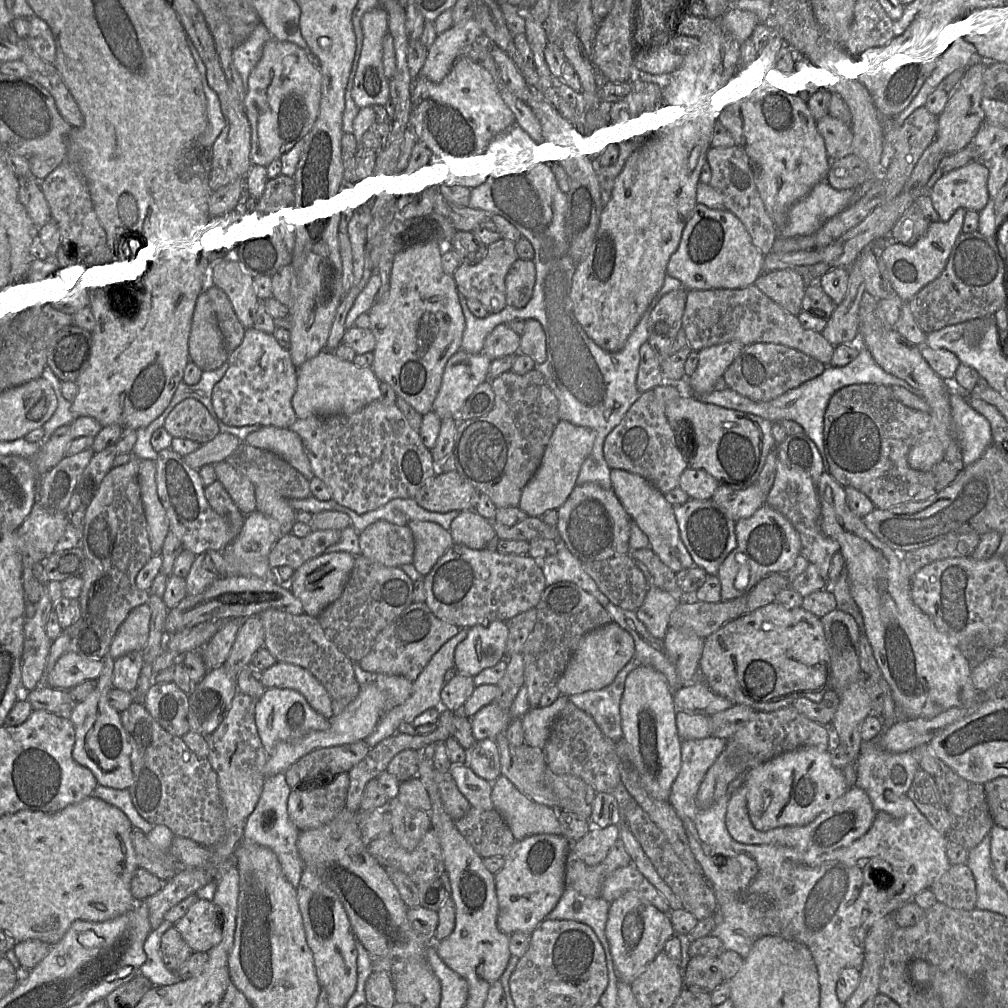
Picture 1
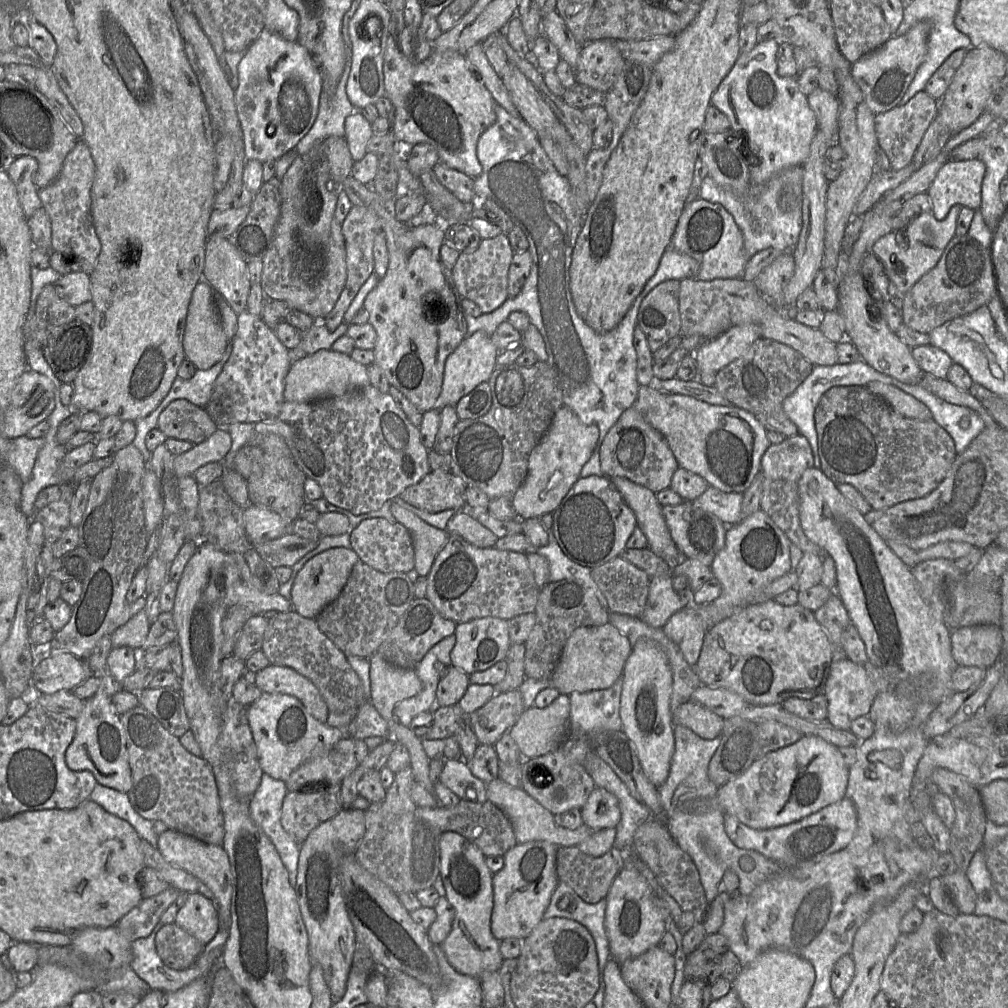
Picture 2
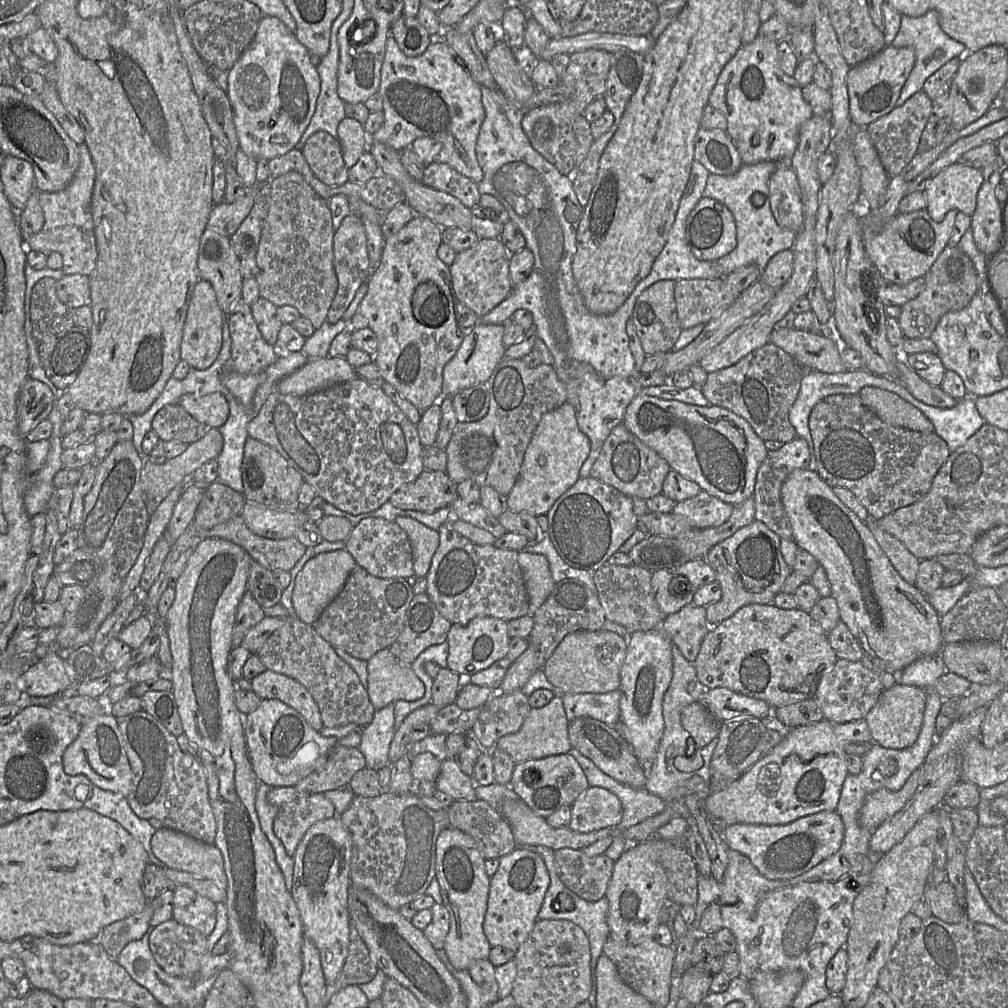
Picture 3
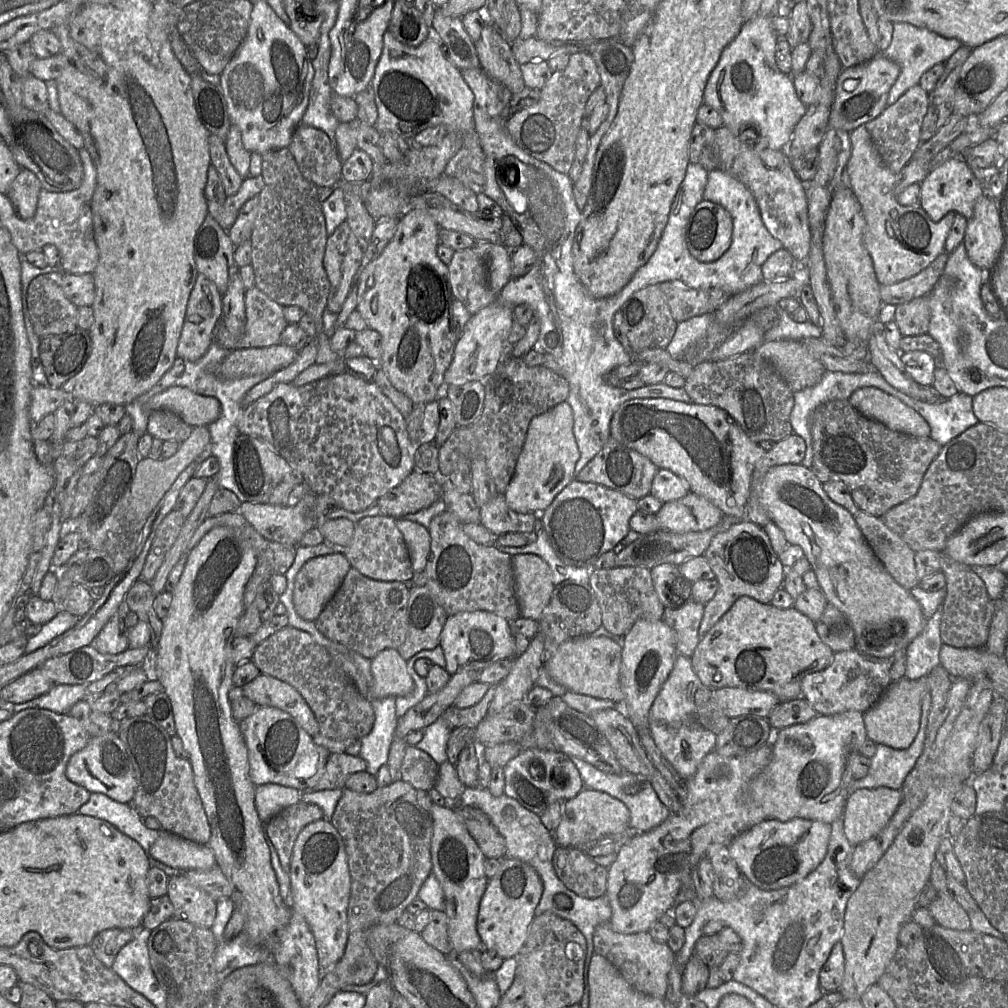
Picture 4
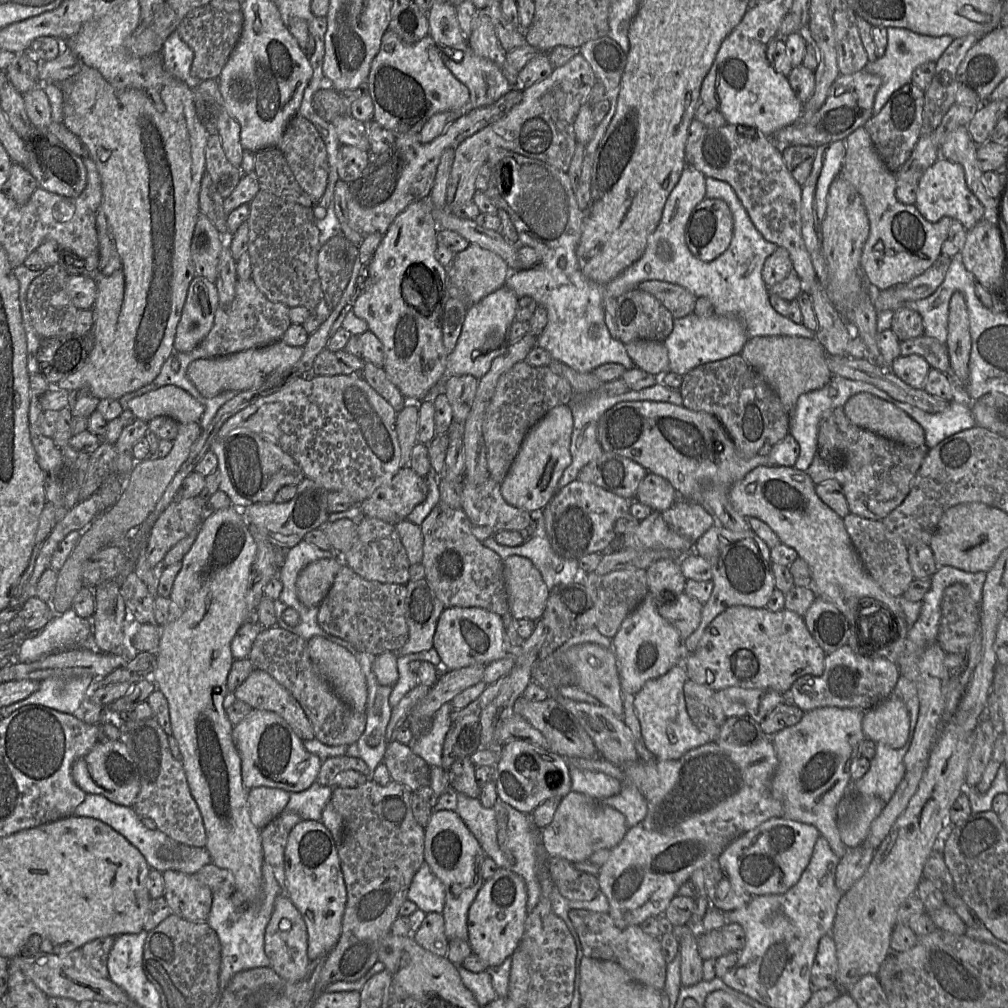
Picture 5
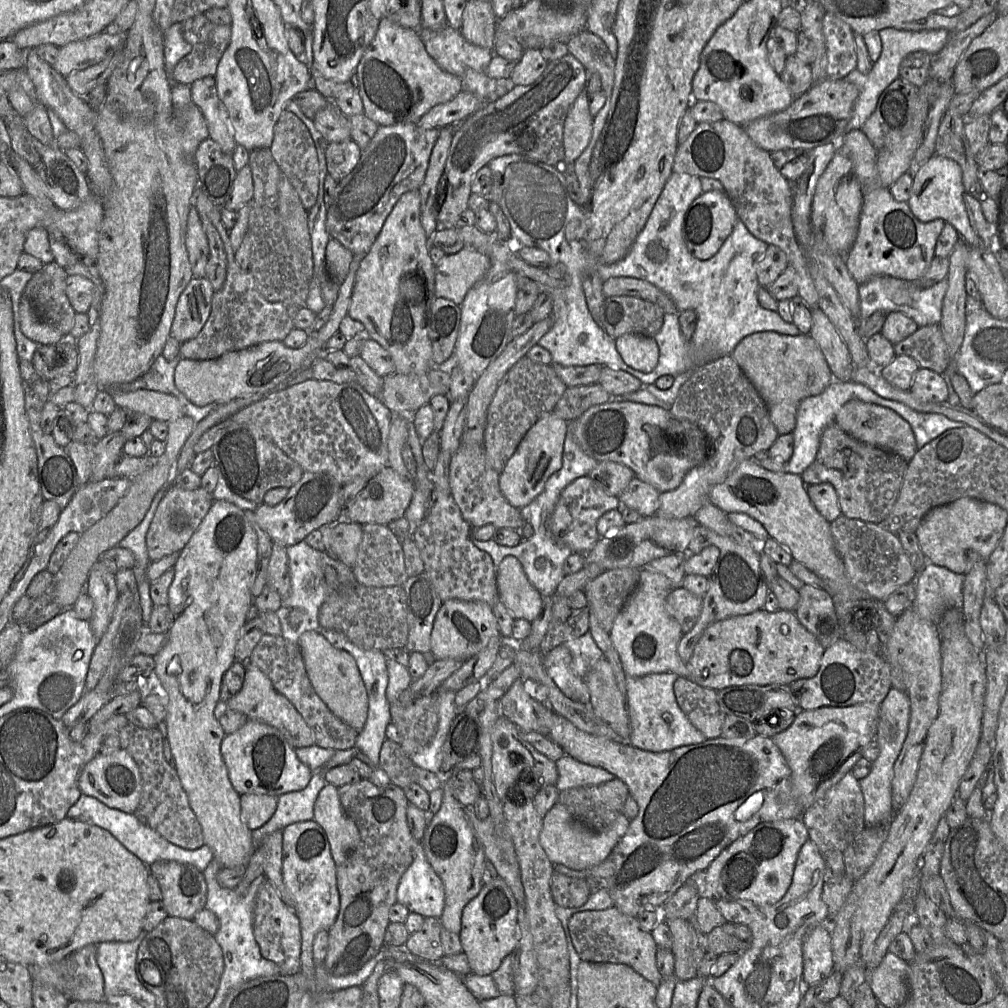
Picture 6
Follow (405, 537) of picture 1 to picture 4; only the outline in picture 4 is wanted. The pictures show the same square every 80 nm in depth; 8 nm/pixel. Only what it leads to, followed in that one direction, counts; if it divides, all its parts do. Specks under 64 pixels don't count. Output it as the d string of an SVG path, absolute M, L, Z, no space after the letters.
M372 516L356 523L353 539L345 548L351 567L364 576L378 581L407 582L414 571L404 537L396 527L396 520L389 516Z

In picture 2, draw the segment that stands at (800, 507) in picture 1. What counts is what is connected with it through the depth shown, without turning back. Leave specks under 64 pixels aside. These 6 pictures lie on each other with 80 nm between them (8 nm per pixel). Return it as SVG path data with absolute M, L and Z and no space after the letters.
M799 434L786 438L778 445L770 445L762 457L759 472L763 477L760 509L774 521L791 542L799 547L803 553L813 553L824 560L827 555L805 535L799 517L798 482L804 471L813 467L812 450L804 436Z

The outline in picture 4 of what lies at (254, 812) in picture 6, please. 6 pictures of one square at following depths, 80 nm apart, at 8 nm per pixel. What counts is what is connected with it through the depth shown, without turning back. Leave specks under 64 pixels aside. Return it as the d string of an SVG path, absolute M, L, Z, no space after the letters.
M268 783L255 788L255 808L266 823L284 808L300 801L302 792L296 788Z

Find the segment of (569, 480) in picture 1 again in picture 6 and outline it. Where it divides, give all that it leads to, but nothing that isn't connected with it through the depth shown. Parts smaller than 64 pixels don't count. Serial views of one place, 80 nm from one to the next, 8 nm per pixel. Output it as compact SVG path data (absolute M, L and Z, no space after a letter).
M552 413L541 417L526 433L504 469L499 473L499 487L505 499L516 508L523 508L544 489L548 478L562 466L568 421Z

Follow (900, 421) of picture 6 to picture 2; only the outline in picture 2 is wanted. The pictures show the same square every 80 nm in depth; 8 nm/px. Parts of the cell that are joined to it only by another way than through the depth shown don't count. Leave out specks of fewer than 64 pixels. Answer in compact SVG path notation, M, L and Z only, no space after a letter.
M871 382L866 388L882 397L898 414L921 421L933 420L931 412L920 401L900 389L880 382Z

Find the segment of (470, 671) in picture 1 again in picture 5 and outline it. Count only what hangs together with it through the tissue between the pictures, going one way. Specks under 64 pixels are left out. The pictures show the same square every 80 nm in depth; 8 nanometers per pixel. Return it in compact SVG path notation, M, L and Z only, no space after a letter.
M449 607L441 613L433 639L444 670L457 670L472 665L488 665L503 658L514 662L522 654L522 645L512 644L500 615L479 607Z

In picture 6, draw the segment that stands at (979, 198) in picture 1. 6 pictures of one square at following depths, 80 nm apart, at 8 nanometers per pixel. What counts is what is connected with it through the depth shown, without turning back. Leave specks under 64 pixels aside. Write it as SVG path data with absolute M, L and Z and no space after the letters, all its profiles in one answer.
M935 154L910 172L913 184L907 204L920 221L943 219L955 227L969 247L987 248L995 245L997 232L994 225L985 219L979 201L965 190L962 168L956 161Z

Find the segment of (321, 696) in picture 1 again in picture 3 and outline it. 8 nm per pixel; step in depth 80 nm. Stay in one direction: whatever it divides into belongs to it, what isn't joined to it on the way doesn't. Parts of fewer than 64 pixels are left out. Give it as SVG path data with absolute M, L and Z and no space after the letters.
M266 669L250 680L251 690L263 699L277 699L297 710L316 731L323 728L317 703L298 681Z

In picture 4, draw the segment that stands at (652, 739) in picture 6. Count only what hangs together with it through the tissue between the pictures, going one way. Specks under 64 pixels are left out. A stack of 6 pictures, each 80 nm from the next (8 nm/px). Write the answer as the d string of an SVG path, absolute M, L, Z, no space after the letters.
M677 653L674 667L655 698L648 720L648 728L655 746L680 777L687 781L696 773L709 747L715 747L718 735L705 729L696 720L694 695L703 684L692 667L690 658Z

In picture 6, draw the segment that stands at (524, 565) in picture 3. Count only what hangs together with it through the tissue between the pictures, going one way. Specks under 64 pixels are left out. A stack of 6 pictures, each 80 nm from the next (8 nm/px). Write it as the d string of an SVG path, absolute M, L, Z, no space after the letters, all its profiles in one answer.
M507 556L497 569L497 584L500 601L514 619L532 623L539 615L543 597L530 583L521 562Z

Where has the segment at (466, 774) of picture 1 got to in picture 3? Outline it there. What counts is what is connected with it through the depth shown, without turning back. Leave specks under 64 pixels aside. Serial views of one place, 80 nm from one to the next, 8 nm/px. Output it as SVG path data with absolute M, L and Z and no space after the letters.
M446 759L442 762L436 781L437 790L448 794L455 801L476 801L475 787L473 777L461 770L458 761Z

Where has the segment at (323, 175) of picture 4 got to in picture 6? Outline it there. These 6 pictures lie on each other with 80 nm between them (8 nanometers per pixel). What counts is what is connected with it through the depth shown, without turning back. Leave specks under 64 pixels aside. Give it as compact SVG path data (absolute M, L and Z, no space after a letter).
M283 111L274 126L274 136L268 148L282 173L289 179L303 207L309 211L319 192L319 162L312 136L303 121L294 113Z

